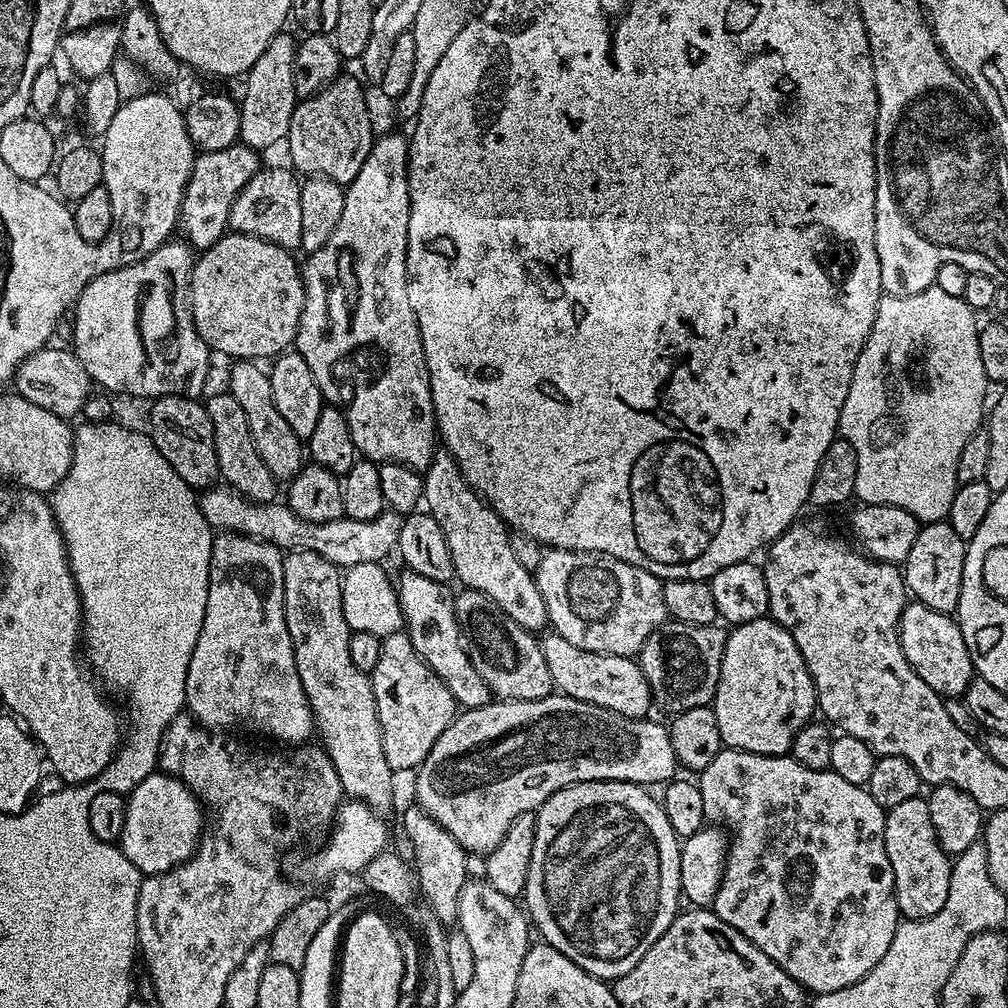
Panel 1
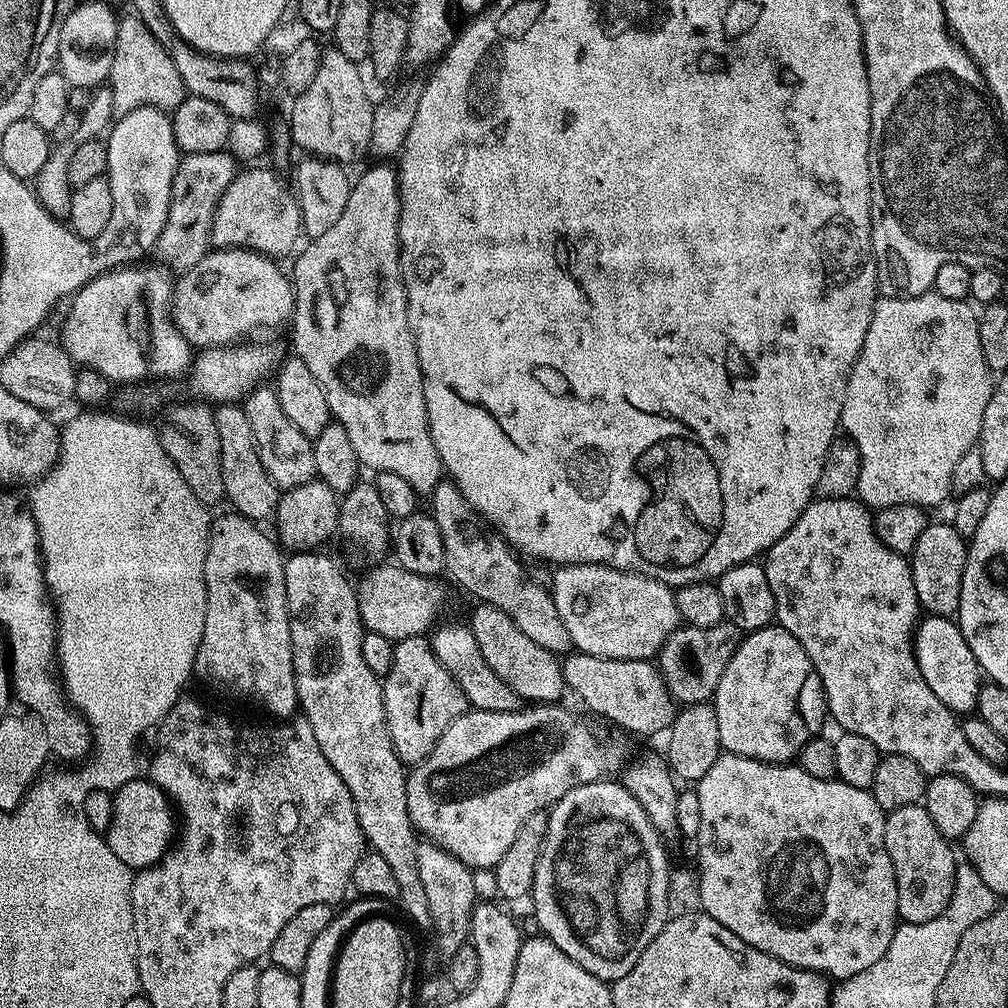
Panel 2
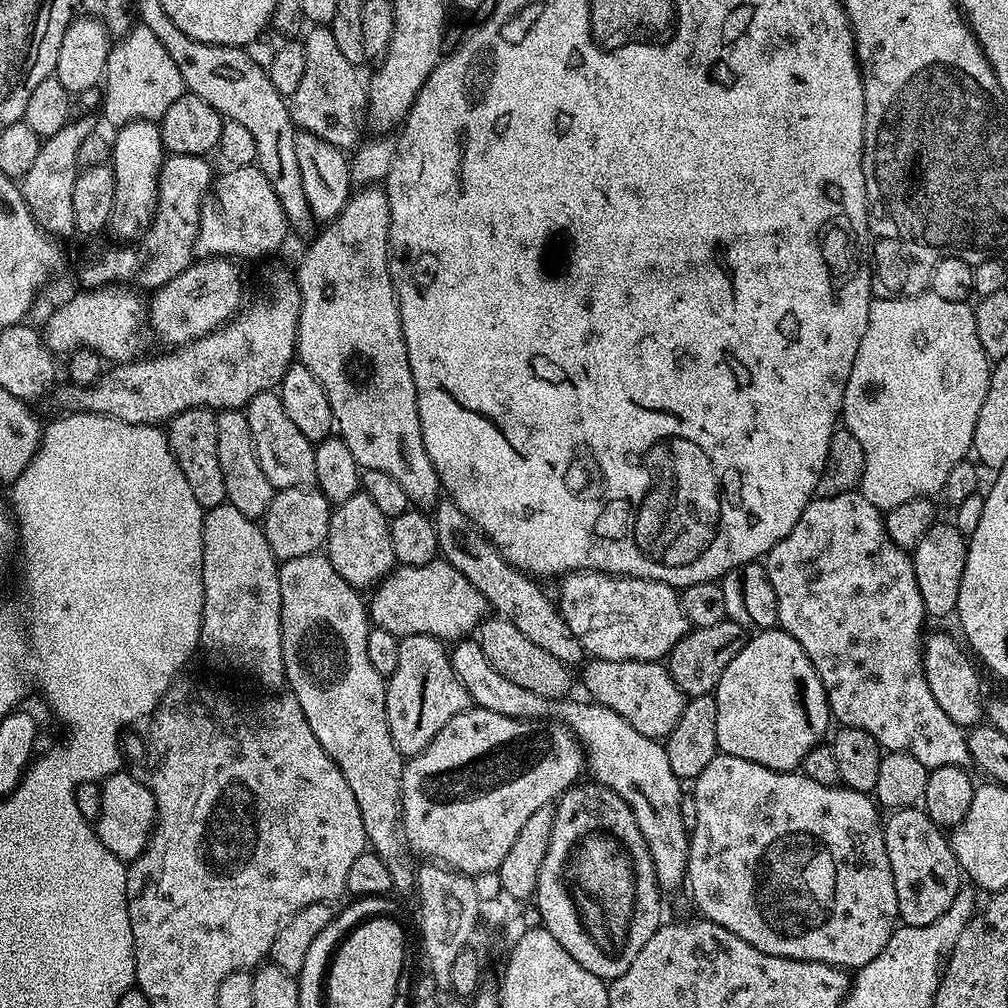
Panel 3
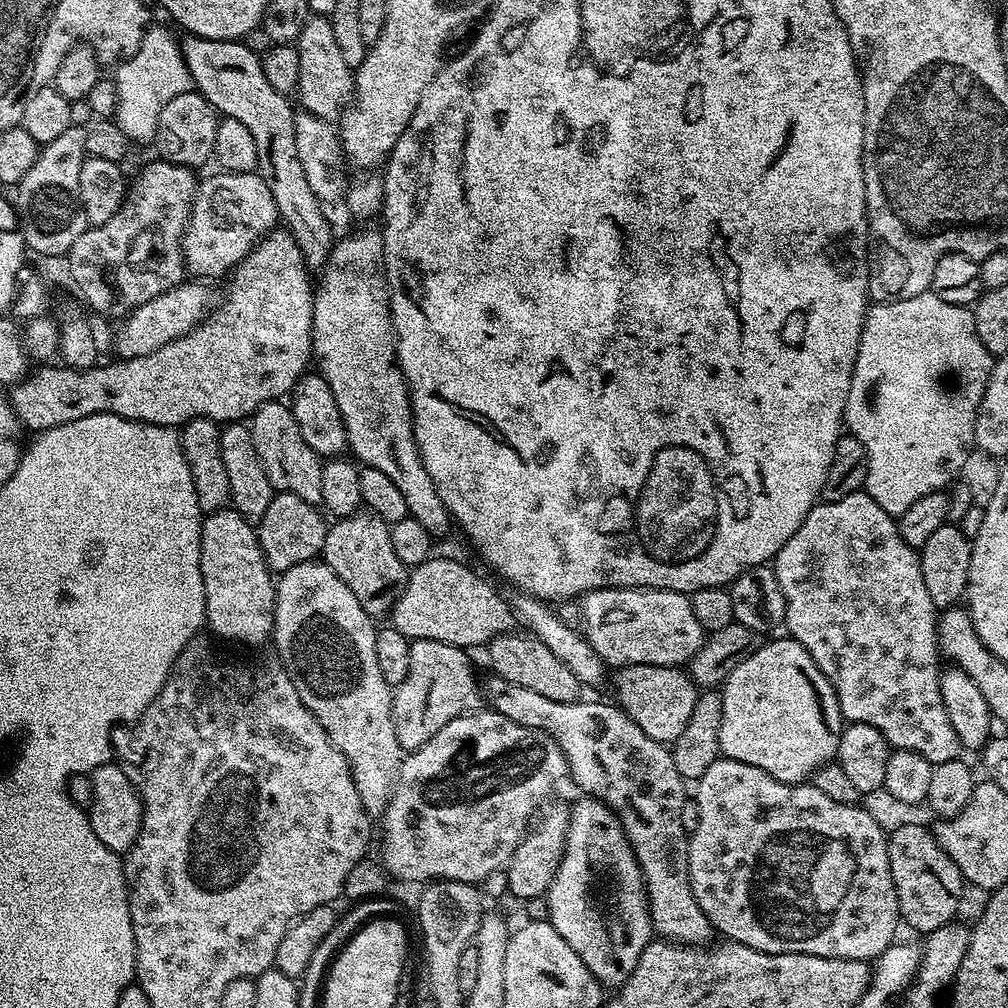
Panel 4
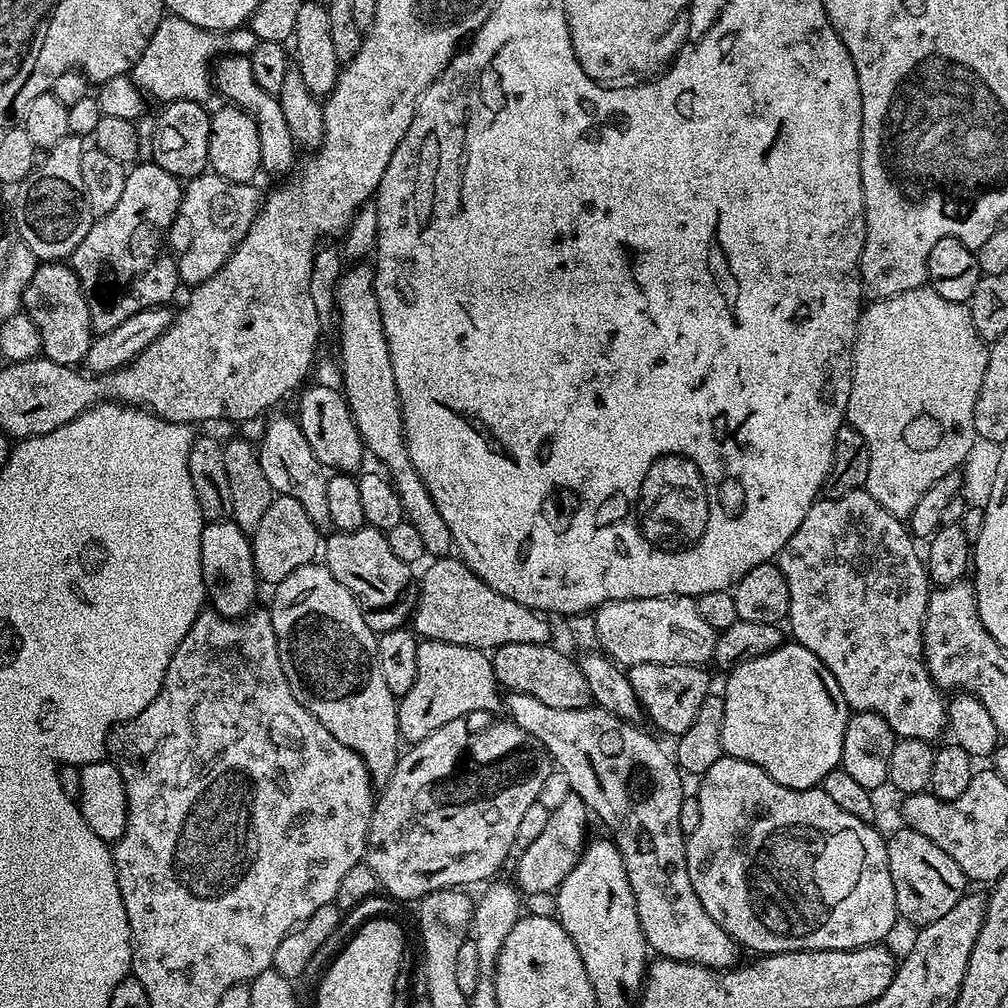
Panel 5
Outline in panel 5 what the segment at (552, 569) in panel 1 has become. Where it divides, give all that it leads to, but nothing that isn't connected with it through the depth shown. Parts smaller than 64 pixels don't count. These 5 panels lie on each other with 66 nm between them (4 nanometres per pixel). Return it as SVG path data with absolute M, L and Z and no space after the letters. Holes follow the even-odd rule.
M659 596L611 600L595 609L594 619L600 648L621 666L634 664L707 665L714 654L718 635L703 618L698 618L691 596Z

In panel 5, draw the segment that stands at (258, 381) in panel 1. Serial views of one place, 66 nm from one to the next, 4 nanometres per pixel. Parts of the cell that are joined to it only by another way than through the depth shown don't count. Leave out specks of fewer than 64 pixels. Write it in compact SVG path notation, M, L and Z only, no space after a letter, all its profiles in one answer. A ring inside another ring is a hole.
M276 416L269 424L265 423L262 435L258 440L258 455L273 493L294 498L294 502L298 502L302 505L302 510L306 510L306 514L310 514L310 522L314 522L321 530L327 529L330 525L330 509L326 499L326 482L329 473L324 465L318 462L318 458L314 458L314 450L310 450L310 442L306 442L306 434L302 434L299 419L292 417L291 420L288 416Z

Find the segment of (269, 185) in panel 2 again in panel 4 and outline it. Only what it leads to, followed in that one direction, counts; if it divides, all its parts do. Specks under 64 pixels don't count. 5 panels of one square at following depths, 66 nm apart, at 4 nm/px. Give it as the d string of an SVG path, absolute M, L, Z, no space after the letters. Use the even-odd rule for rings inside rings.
M216 170L213 176L199 181L188 229L184 231L184 267L192 278L220 276L231 273L246 254L269 232L277 227L278 217L274 194L255 172L225 172ZM224 272L224 273L223 273Z

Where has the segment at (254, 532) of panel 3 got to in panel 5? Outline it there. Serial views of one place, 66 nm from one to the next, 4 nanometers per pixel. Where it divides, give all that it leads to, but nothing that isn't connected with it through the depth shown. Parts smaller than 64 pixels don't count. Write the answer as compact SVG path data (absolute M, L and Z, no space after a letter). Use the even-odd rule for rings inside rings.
M231 518L205 523L202 530L200 565L206 600L211 611L233 618L247 616L253 611L257 603L258 577L252 557L252 541L249 533L242 531Z

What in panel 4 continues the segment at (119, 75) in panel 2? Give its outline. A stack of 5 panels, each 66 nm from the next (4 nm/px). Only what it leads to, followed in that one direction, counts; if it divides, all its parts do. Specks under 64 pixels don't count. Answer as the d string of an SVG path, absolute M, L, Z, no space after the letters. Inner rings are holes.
M158 24L151 25L142 38L142 45L130 59L115 67L116 115L114 121L131 143L151 145L156 138L158 114L171 99L193 91L189 68L182 58L179 41Z

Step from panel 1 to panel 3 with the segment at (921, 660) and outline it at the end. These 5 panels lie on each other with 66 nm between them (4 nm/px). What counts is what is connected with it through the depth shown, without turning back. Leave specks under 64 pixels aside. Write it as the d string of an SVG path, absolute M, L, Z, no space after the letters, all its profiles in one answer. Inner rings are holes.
M944 632L934 633L929 640L927 637L922 644L924 673L930 686L930 694L934 694L934 699L937 700L938 706L942 706L946 718L950 718L950 722L962 729L971 730L985 719L986 695L984 696L983 690L980 689L980 676L976 673L977 665L973 657L966 651L965 645L957 640Z

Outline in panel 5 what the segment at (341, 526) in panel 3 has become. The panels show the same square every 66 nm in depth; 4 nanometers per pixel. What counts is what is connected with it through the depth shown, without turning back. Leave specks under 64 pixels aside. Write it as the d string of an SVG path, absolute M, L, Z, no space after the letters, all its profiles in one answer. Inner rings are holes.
M367 526L353 532L333 531L331 535L322 548L323 563L330 574L354 594L366 618L366 626L377 634L405 627L416 607L418 588L414 576L412 580L413 569L390 550L387 535Z

